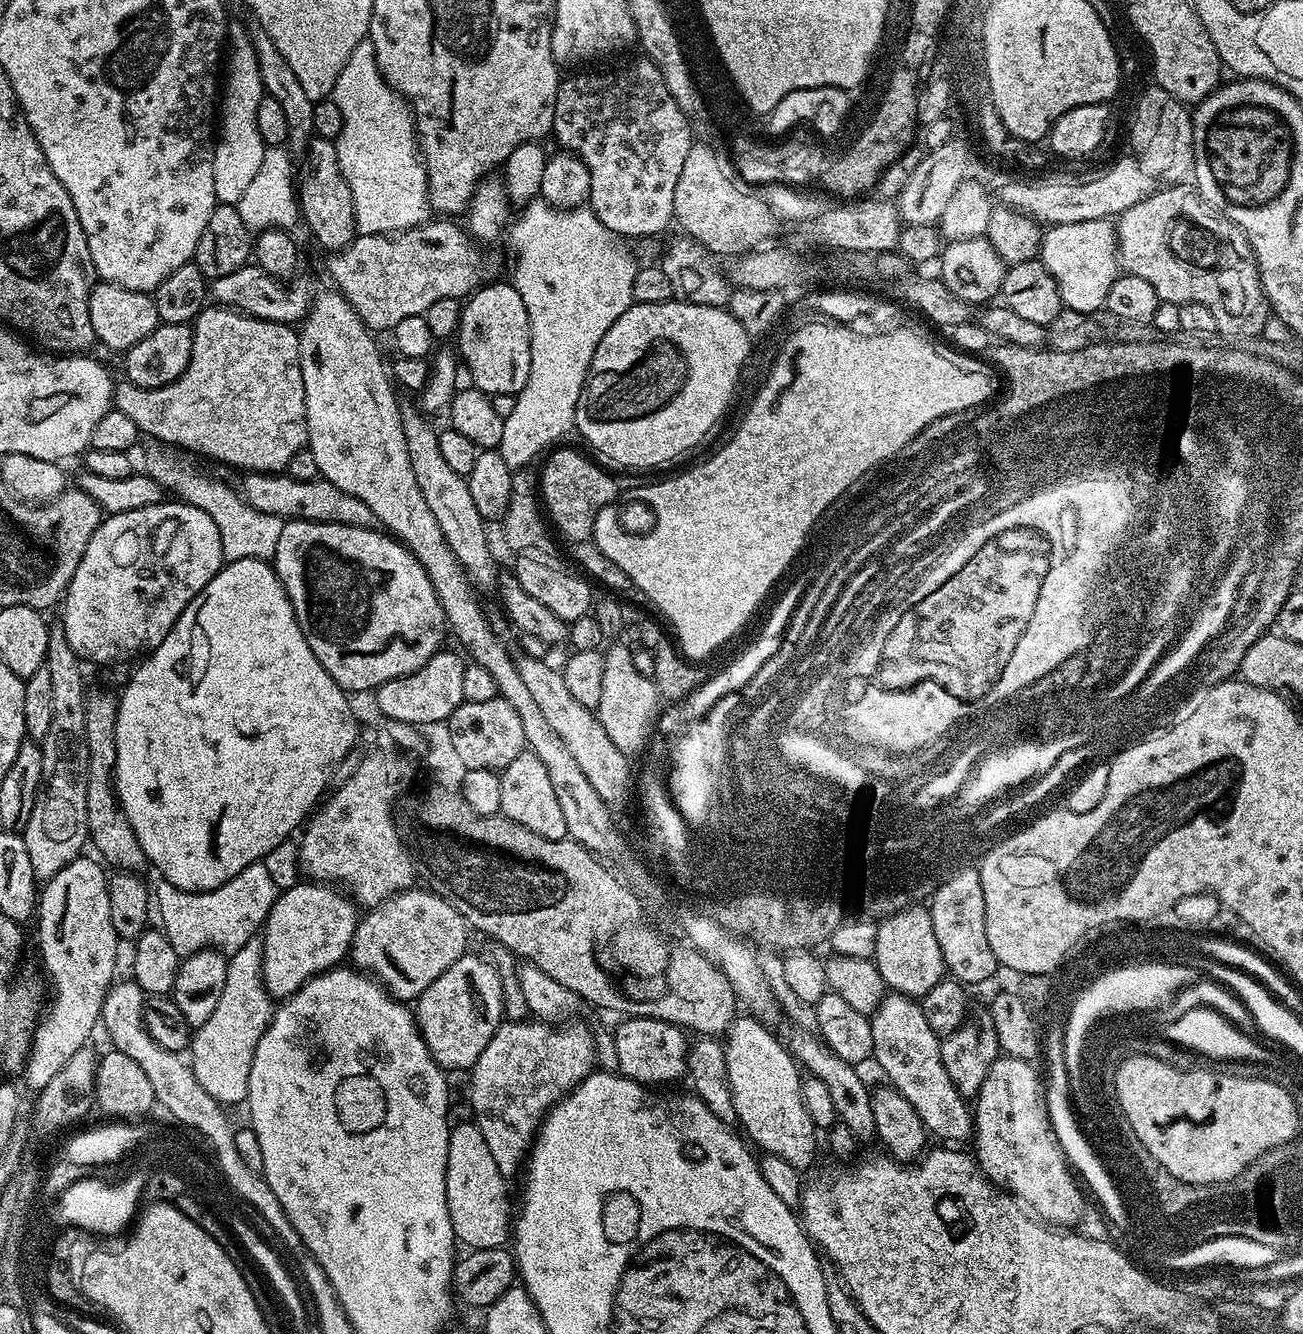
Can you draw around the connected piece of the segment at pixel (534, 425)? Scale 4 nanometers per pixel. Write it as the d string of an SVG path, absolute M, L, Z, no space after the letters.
M537 198L523 205L519 212L520 217L517 220L515 217L510 228L510 233L512 232L512 252L516 255L516 261L512 264L510 282L516 287L518 294L522 294L522 302L526 306L526 314L530 322L530 334L532 335L532 349L530 350L532 361L530 362L530 378L526 378L526 386L518 393L514 402L514 411L510 413L510 418L504 420L502 426L502 442L498 450L509 468L513 470L519 470L523 464L530 463L540 451L543 453L545 450L551 449L553 445L560 442L555 442L555 440L560 440L568 431L570 433L573 431L576 423L578 398L582 394L584 379L588 377L590 362L594 358L594 350L598 346L598 342L602 342L602 334L606 334L606 330L610 330L610 326L614 326L614 322L618 322L618 318L622 318L622 314L626 314L626 310L634 302L632 298L634 294L634 274L638 267L638 261L628 253L628 248L624 245L627 243L621 242L613 236L610 230L606 230L606 226L602 226L602 222L598 222L598 218L592 212L591 207L552 208L545 200Z

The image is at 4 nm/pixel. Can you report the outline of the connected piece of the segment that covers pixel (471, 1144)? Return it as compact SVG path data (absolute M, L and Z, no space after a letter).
M474 1122L456 1125L449 1131L446 1194L447 1209L457 1241L467 1249L503 1247L510 1238L512 1209L508 1200L507 1179L498 1170L490 1150Z

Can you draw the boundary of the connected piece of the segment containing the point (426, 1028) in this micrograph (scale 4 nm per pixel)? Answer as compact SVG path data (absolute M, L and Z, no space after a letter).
M467 952L434 980L414 1004L416 1024L431 1058L446 1072L471 1069L504 1020L504 984L496 966Z

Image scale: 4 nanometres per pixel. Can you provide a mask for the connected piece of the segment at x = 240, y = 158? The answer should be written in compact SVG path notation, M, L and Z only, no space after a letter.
M229 23L226 28L226 36L230 41L230 47L226 52L226 72L228 77L223 77L222 91L218 96L218 135L214 140L214 151L212 154L212 165L214 166L214 194L221 204L235 204L240 201L242 194L246 194L250 182L258 174L262 167L265 142L262 134L258 134L258 106L265 96L262 86L262 74L258 74L258 58L252 45L251 35L240 24Z

